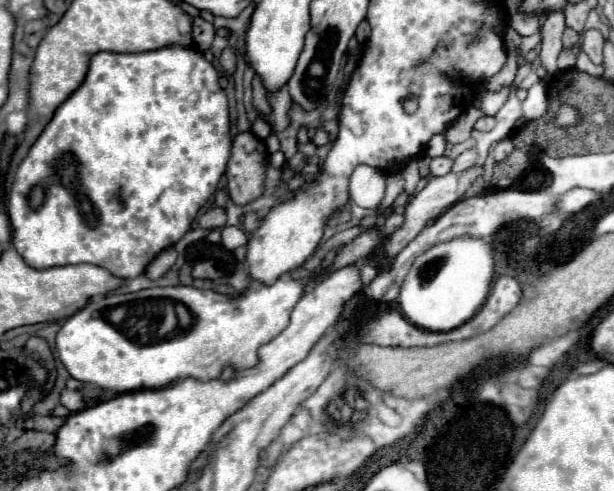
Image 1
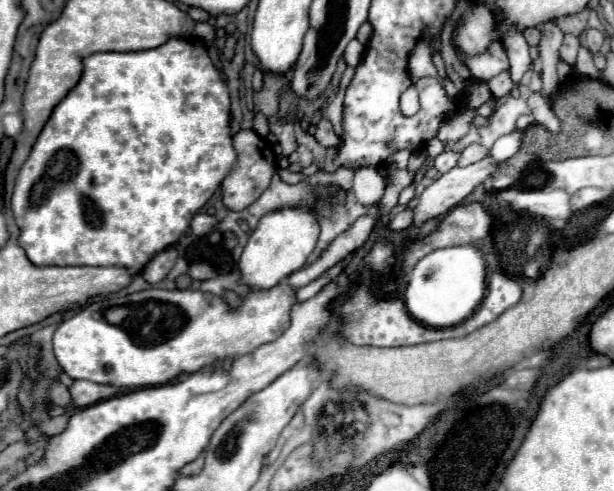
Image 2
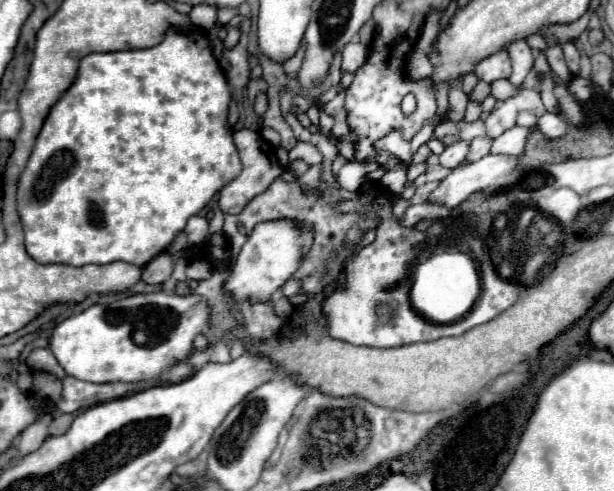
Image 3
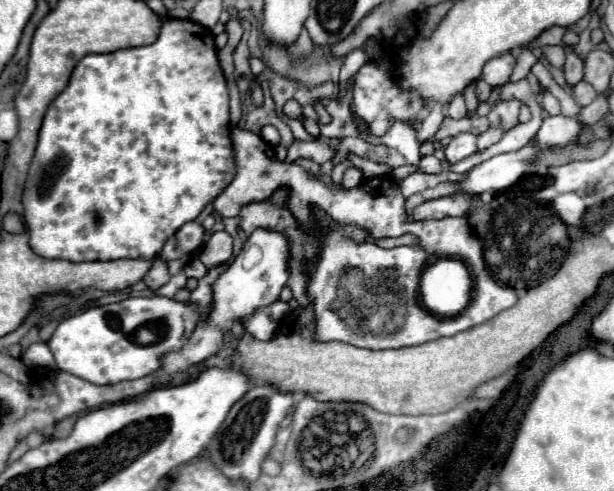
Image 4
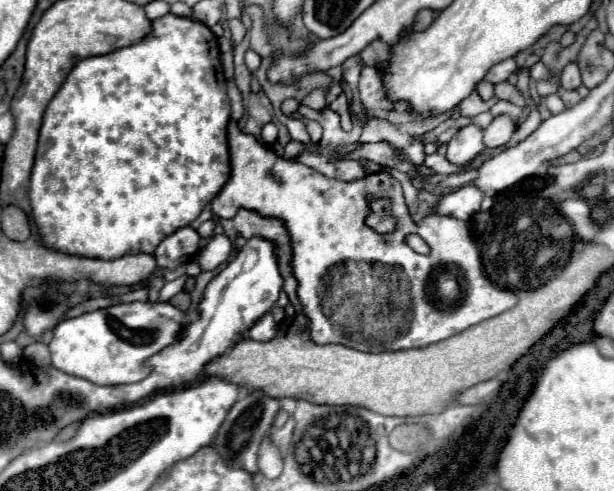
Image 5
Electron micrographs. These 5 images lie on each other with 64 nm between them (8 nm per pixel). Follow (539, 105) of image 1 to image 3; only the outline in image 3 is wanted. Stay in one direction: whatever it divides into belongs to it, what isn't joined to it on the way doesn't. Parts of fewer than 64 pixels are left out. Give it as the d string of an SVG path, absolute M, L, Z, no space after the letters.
M546 112L544 116L538 118L538 130L544 134L544 138L558 140L558 138L564 138L568 134L570 126L568 126L568 122L562 116Z

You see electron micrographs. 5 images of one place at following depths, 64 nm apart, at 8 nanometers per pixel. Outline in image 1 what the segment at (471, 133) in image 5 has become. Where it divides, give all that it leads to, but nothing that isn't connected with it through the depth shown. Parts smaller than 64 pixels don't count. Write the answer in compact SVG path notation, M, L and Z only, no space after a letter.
M438 156L438 158L434 158L432 160L432 164L430 164L430 174L432 176L444 176L444 174L448 174L450 170L452 170L452 158L448 158L448 156Z

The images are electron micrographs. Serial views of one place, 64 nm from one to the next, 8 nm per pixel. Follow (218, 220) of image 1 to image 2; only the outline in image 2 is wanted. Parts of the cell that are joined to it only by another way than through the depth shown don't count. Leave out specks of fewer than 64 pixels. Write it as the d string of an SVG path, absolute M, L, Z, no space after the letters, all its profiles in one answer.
M196 214L190 222L190 234L196 236L196 238L202 238L206 236L206 232L212 232L212 228L216 226L216 218L214 216L208 216L208 214Z

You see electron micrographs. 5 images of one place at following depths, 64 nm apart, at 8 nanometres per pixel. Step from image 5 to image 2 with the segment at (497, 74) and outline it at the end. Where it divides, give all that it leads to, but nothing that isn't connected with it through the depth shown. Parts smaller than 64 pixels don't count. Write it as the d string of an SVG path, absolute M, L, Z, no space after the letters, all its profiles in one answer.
M492 42L484 54L464 58L464 64L470 66L470 72L474 76L492 76L492 78L510 68L508 56L506 56L500 42Z

